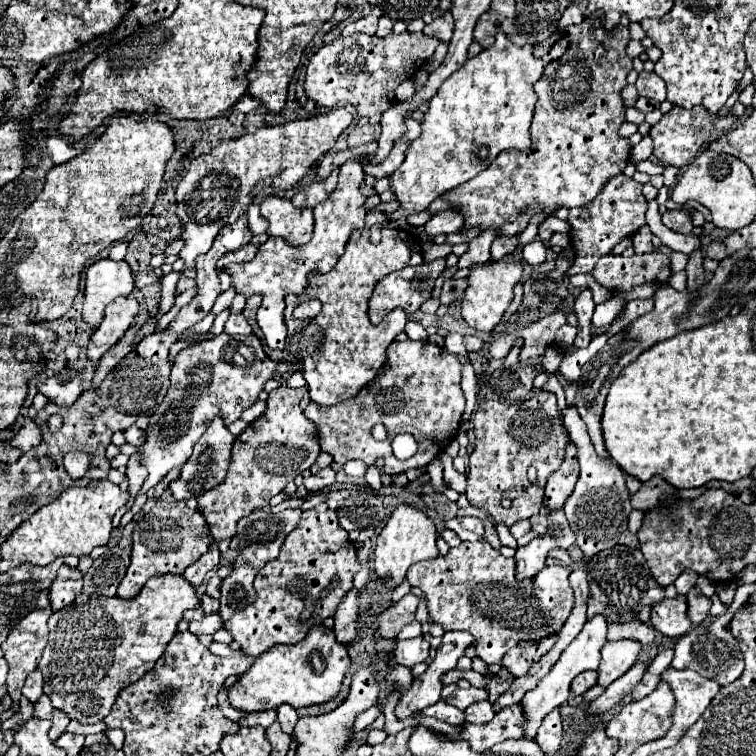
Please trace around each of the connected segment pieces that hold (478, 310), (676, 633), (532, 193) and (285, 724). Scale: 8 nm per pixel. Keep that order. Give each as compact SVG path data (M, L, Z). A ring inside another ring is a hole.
M508 255L500 261L488 261L482 265L474 265L468 275L468 287L466 287L464 299L460 303L462 319L478 331L492 331L498 325L506 307L512 303L514 285L520 281L520 277L522 277L522 261L514 255Z
M676 595L674 599L664 599L656 605L652 605L650 623L662 635L678 639L684 633L688 633L692 627L690 619L686 615L686 609L688 609L688 605L686 605L684 595Z
M602 15L600 19L588 17L580 25L568 27L566 33L554 33L548 39L534 45L532 53L536 53L536 57L544 61L546 69L542 79L536 81L534 85L538 103L530 127L532 147L524 151L502 153L488 169L484 169L472 181L468 181L468 185L462 185L442 195L444 199L460 205L458 211L466 219L464 229L480 225L484 231L496 229L498 235L508 235L508 237L518 235L526 229L530 217L538 213L554 213L558 207L584 207L600 193L600 189L608 183L608 179L624 171L632 149L628 137L618 135L620 125L626 121L624 119L626 107L622 103L620 93L628 85L626 75L632 71L632 59L626 55L626 47L630 41L628 25L630 25L628 17L622 17L620 25L608 35L602 27ZM596 29L600 29L600 41L594 41Z
M282 705L282 707L278 707L276 711L278 711L278 721L280 721L282 729L290 735L292 729L294 729L294 725L296 725L296 721L298 721L296 709L292 709L290 705Z

